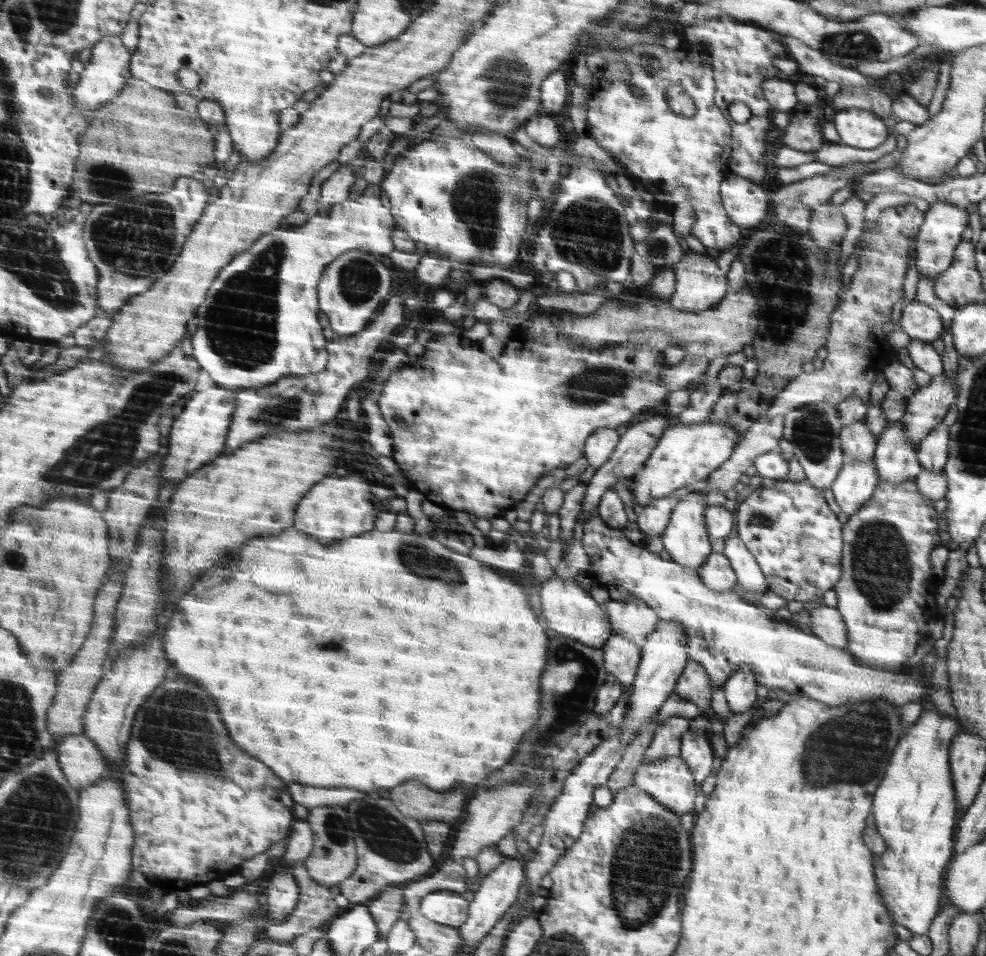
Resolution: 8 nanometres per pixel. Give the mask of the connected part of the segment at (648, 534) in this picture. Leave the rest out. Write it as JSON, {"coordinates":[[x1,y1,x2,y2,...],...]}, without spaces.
{"coordinates":[[663,496,650,500,644,508,639,509,636,520,644,538,643,542,662,536,666,525,670,522,673,508,670,496]]}

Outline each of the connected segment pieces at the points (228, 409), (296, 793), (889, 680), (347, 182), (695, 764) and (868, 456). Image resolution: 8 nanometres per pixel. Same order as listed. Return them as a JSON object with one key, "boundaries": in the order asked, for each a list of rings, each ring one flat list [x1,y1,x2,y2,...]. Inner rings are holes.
{"boundaries":[[[210,388,206,392,198,392,182,416,176,420,172,430,172,450,165,456,163,477,166,482,175,482,176,488,194,472,200,471,205,464,212,463,224,452,224,442,230,426,232,412,236,408,236,394,226,388]],[[290,784,288,788,294,802,308,809,330,804,348,804,352,800,364,798,366,794,352,788,320,788,320,786,306,786,306,784]],[[599,515,590,516,582,522,584,535,582,544,588,558,590,569,586,572,594,580,607,586,622,586,630,595,640,598,656,610,661,621,678,621,685,625,689,634,688,653,689,661,694,661,706,670,710,680,723,684,742,668,742,665,752,665,755,681,770,691,782,689,788,694,803,694,822,701,829,706,842,706,847,702,866,703,867,700,888,700,890,704,901,707,910,702,921,702,923,696,931,696,931,681,925,682,921,678,905,675,903,672,885,672,858,666,846,649,834,648,824,643,814,634,806,634,802,630,796,630,796,626,790,621,781,621,770,617,761,604,745,602,736,591,714,592,714,589,706,588,698,572,691,568,682,568,673,560,664,560,658,554,652,554,644,546,632,546,632,542,622,534,622,529,613,528,602,520]],[[347,164,332,174,321,186,318,214,322,212,327,216,332,205,346,202,349,199,349,190,357,178,359,177,353,174,352,169]],[[688,731,683,734,680,740,681,751,679,756,688,763,689,768,693,771,698,784,704,778,708,778,712,772,712,748,710,748,710,740,704,736,692,736,692,732]],[[865,419,850,426,843,426,839,439,845,458,873,460,876,454,877,438,868,430]]]}

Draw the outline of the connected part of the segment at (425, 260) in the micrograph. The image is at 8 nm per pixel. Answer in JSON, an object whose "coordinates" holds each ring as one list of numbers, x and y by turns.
{"coordinates":[[425,252,421,253,420,263,415,271,419,280,430,286,430,290,439,290,446,284,453,265,453,260,448,256]]}

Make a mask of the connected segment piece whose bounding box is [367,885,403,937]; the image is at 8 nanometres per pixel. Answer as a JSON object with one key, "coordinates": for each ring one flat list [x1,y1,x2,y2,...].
{"coordinates":[[395,885,388,887,378,897,378,900,370,902,370,914,377,921,380,930,380,937,386,937,392,925,399,919,399,914,403,911,403,887]]}

